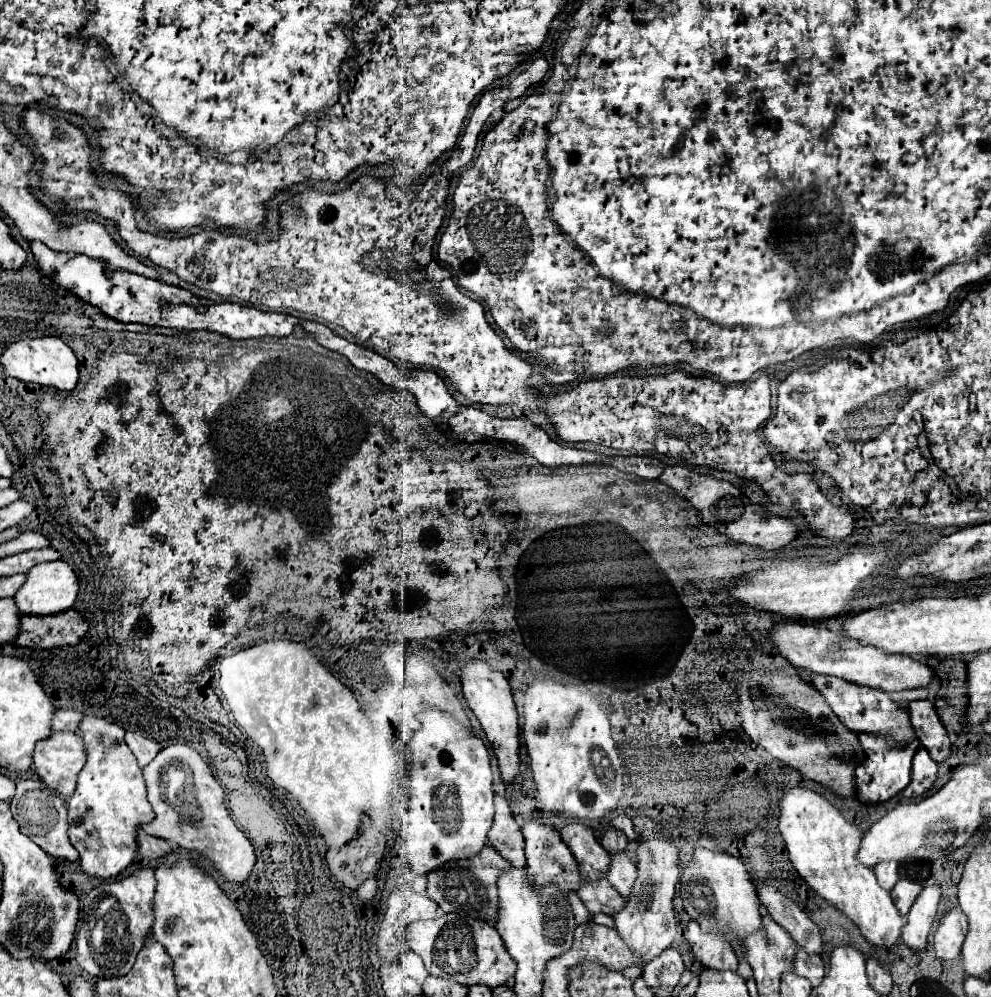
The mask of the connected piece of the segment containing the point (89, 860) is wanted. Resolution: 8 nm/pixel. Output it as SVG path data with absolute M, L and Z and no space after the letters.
M85 714L79 724L85 742L87 762L79 774L77 788L67 800L69 840L79 852L79 864L89 876L111 878L123 872L135 858L135 830L139 824L153 820L147 800L143 770L135 754L125 744L125 730L99 716Z

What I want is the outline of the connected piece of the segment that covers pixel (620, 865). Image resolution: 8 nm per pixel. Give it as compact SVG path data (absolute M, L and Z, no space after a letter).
M609 850L609 868L605 872L605 878L621 892L621 896L629 896L629 888L635 880L635 864L629 860L625 852Z

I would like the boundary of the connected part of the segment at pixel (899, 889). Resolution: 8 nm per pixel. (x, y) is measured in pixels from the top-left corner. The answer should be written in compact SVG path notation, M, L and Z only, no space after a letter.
M903 878L903 880L899 880L895 884L895 888L891 890L891 898L893 898L897 910L901 912L901 916L905 916L909 912L911 904L919 896L919 892L921 892L921 884L917 884L913 880L905 880Z

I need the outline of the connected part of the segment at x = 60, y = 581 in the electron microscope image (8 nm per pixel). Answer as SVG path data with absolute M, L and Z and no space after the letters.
M57 560L57 562L43 562L33 566L27 572L25 584L19 588L13 600L23 614L47 616L47 614L57 614L73 608L73 604L77 602L77 596L79 596L79 576L67 562Z

